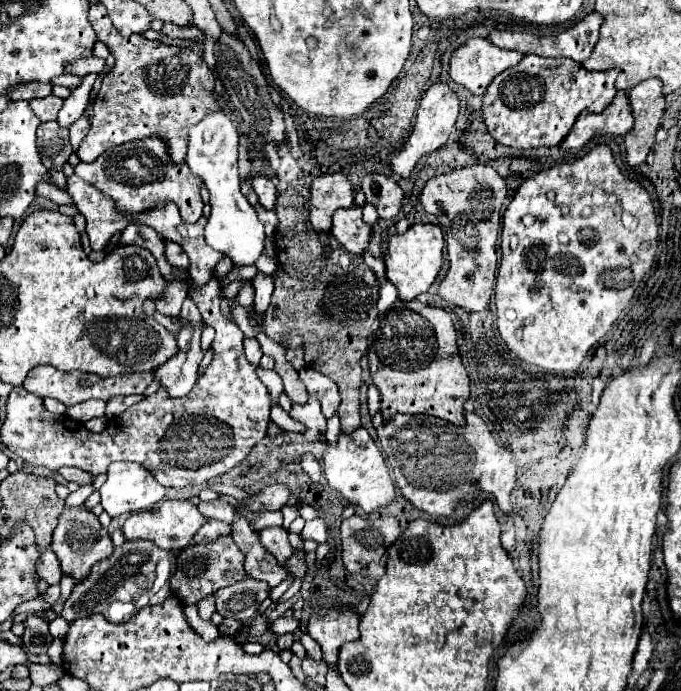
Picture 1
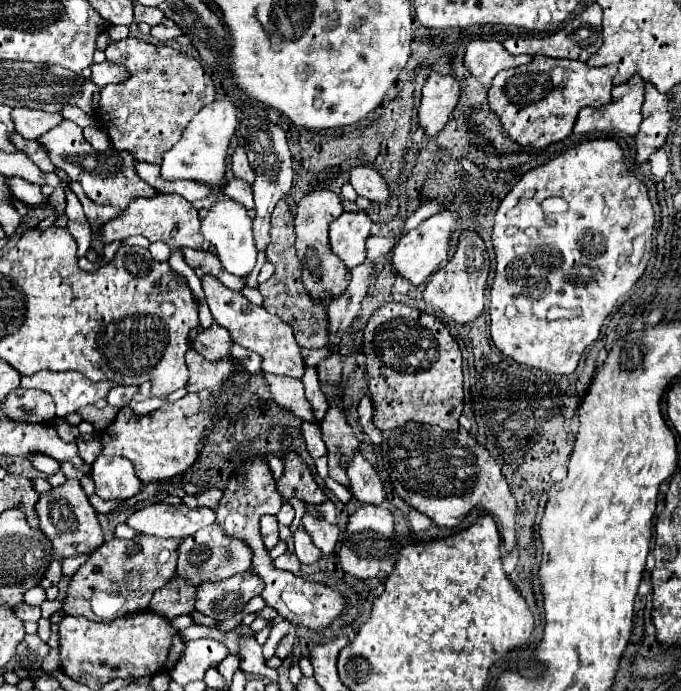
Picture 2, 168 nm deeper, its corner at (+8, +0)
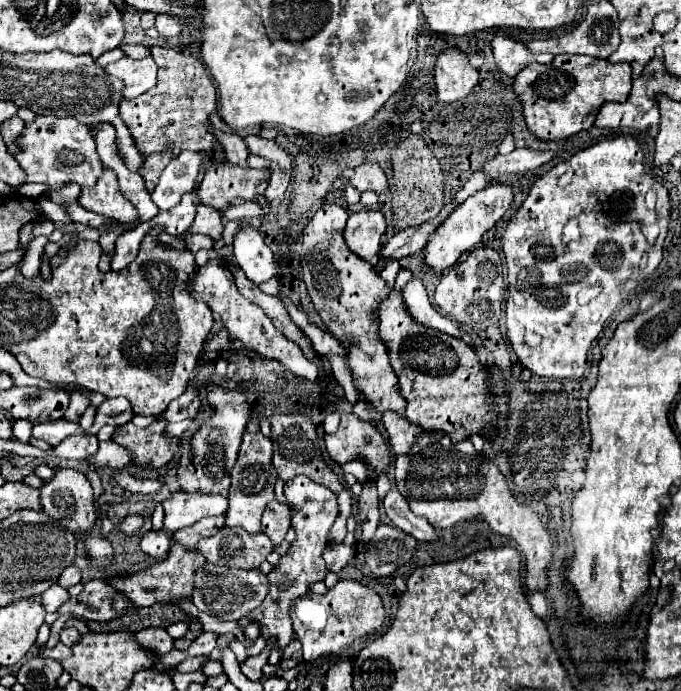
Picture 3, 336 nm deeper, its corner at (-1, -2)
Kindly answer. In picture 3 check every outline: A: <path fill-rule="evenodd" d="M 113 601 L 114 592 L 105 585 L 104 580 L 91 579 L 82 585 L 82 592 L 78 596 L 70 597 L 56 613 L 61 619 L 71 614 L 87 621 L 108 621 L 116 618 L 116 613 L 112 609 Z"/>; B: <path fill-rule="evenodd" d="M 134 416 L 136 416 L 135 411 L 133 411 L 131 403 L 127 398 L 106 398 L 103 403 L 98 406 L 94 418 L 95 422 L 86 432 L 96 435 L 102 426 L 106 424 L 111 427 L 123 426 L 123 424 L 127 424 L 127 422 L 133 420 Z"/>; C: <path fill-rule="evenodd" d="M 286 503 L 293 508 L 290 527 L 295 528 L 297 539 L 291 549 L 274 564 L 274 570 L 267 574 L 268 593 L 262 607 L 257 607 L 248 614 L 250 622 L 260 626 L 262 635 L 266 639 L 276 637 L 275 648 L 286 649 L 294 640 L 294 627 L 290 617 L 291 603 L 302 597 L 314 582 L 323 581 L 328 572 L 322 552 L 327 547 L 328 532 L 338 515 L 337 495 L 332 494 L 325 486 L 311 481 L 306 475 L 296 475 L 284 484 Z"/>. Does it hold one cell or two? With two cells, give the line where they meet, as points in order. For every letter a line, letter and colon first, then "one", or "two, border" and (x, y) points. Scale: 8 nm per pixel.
A: one
B: one
C: one

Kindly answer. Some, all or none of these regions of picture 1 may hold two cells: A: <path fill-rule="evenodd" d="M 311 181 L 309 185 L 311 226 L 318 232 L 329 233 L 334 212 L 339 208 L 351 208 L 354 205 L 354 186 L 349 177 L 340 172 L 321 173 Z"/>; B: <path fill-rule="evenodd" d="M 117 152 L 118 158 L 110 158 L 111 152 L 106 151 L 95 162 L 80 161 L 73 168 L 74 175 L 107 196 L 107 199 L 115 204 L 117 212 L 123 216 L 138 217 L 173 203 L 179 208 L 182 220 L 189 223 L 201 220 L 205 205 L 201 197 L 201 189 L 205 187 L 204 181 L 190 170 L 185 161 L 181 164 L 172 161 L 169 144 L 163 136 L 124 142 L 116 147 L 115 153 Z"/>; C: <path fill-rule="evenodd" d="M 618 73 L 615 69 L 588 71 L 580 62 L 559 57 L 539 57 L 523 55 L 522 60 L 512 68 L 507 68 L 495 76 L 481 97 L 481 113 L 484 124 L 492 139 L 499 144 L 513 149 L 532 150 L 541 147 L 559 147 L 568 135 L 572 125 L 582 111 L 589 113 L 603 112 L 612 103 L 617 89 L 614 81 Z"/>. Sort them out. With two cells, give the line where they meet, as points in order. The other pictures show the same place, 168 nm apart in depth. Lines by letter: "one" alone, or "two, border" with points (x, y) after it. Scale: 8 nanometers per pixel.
A: one
B: one
C: one

